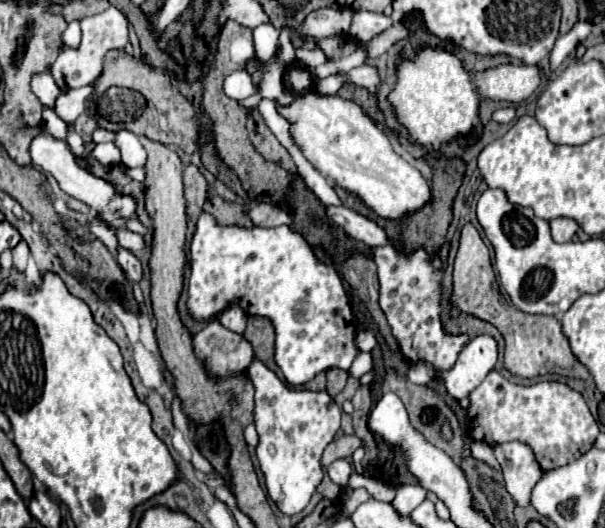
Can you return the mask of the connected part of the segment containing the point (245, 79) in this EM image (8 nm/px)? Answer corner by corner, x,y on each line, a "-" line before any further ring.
240,69
240,71
234,71
232,75
228,75
228,79
224,81
224,93
228,97
234,97
234,99
248,99
252,95
258,95
260,93
260,85
254,81
252,73

